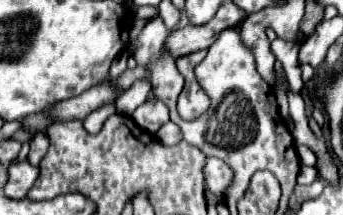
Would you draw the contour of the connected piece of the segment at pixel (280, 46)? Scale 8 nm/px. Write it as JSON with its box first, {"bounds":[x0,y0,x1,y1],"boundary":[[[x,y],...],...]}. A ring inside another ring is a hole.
{"bounds":[271,38,304,93],"boundary":[[[276,38],[271,42],[271,50],[276,59],[283,65],[291,90],[299,93],[304,85],[301,78],[300,63],[298,62],[299,44],[295,41]]]}

